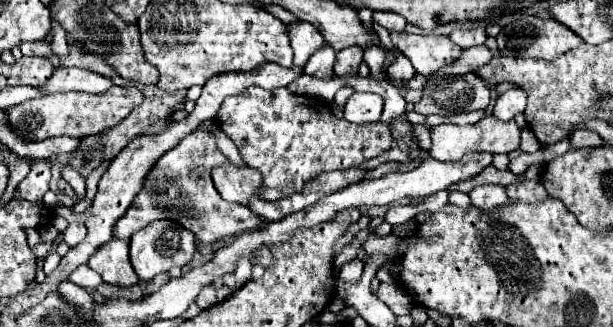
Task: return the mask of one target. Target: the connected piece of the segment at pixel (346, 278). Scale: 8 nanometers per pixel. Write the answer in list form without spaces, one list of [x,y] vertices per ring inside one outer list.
[[[356,258],[356,260],[352,260],[352,262],[348,262],[348,264],[344,264],[342,268],[340,268],[340,272],[338,272],[338,278],[342,280],[342,282],[358,282],[360,280],[360,276],[362,276],[362,262]]]

